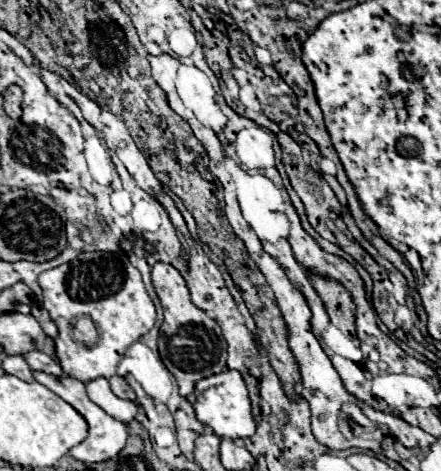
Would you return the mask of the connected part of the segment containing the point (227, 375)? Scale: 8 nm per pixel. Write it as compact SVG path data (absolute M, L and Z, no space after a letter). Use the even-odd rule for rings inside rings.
M224 370L210 378L204 378L196 384L196 402L194 402L196 416L202 424L210 426L214 434L222 438L248 438L256 432L256 422L252 418L248 388L238 370Z

